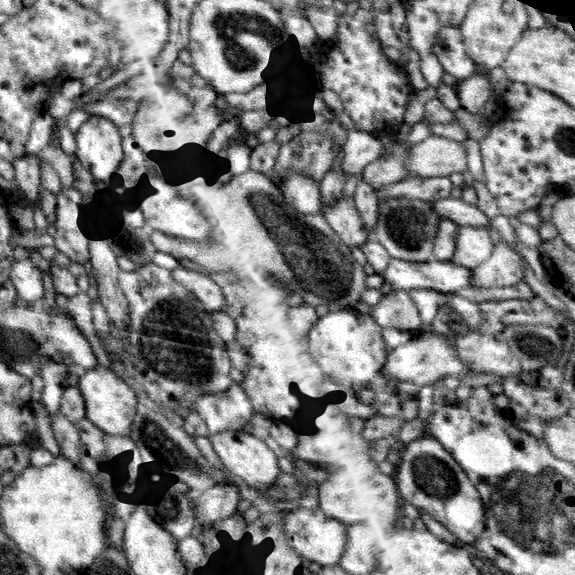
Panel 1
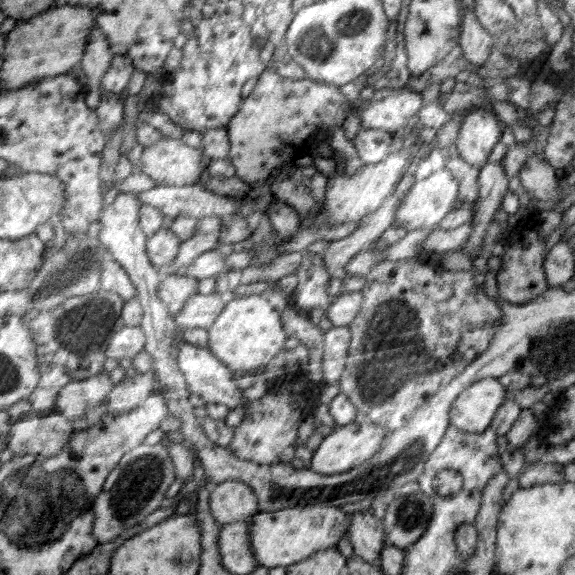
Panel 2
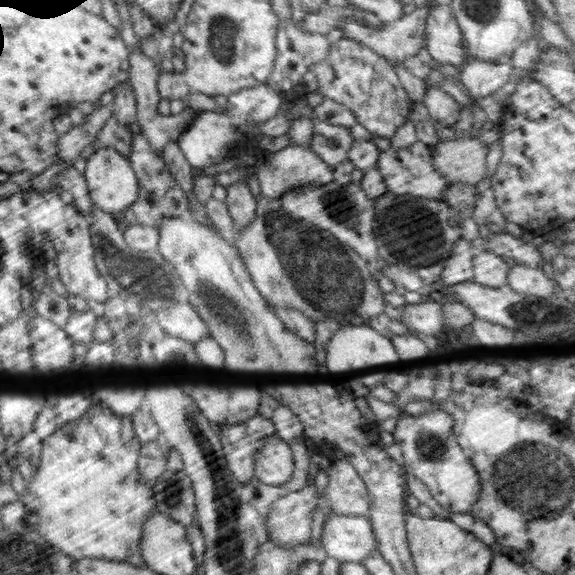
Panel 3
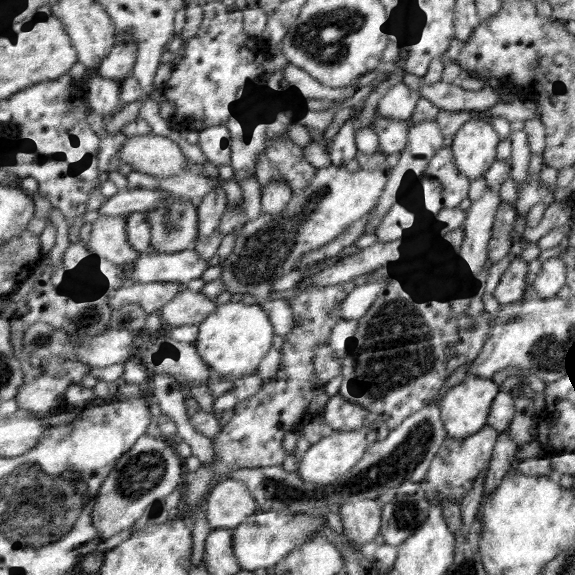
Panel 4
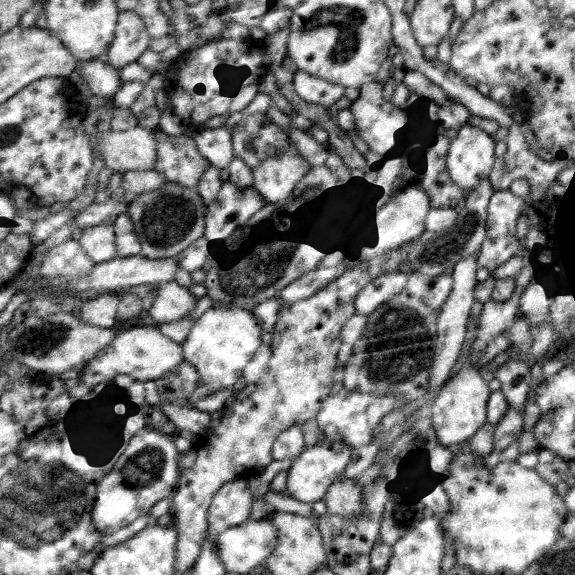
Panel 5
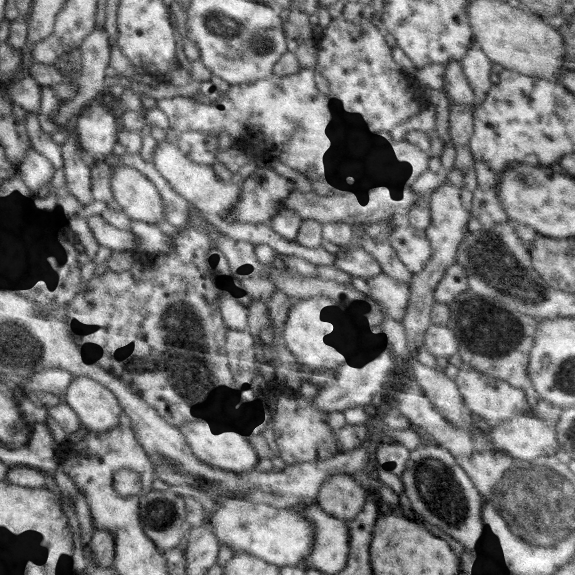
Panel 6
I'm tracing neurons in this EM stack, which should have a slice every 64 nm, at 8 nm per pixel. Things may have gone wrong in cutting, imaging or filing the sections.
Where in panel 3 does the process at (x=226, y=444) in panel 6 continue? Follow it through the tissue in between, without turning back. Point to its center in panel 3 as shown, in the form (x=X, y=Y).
(x=274, y=461)

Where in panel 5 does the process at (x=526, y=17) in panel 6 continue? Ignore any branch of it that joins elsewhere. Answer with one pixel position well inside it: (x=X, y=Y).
(x=25, y=55)

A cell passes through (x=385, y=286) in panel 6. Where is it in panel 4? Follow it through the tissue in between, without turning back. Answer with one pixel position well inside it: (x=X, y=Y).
(x=152, y=297)

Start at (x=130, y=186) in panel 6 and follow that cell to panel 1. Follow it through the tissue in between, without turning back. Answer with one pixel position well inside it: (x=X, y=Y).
(x=162, y=211)

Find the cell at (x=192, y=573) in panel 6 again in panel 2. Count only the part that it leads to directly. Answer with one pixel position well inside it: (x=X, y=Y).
(x=368, y=535)

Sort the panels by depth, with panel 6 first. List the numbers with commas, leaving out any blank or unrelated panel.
6, 2, 4, 1, 5, 3

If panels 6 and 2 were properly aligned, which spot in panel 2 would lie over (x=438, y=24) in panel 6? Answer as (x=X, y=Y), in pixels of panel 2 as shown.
(x=136, y=24)

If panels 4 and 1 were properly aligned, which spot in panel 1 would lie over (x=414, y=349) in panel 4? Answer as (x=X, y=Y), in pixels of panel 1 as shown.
(x=157, y=343)

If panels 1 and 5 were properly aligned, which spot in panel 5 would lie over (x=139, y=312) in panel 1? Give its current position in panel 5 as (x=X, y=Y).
(x=432, y=318)

